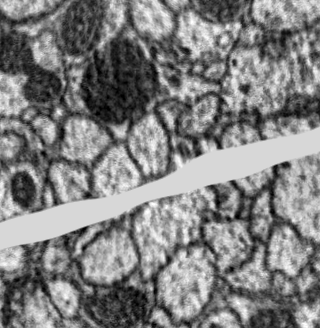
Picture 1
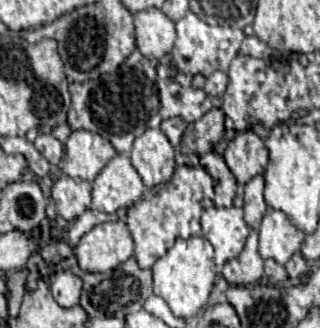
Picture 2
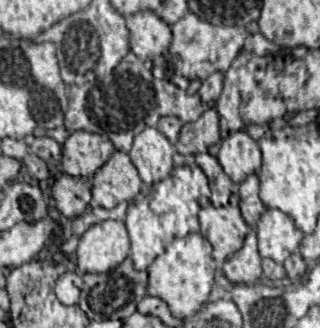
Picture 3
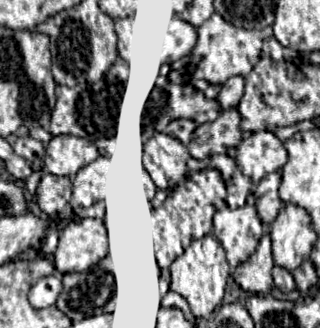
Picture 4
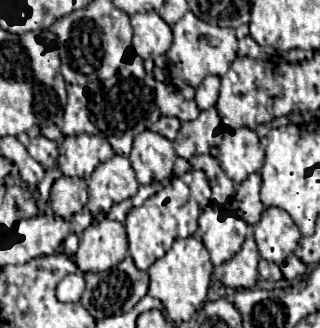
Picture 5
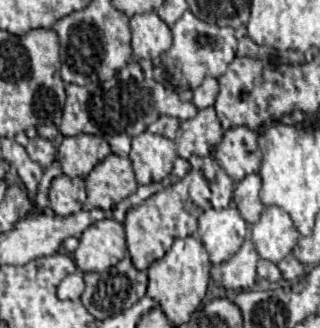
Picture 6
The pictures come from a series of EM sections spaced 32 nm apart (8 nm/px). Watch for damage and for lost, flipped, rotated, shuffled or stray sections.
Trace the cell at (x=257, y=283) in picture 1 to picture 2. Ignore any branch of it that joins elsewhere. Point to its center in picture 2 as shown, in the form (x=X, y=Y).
(x=248, y=268)

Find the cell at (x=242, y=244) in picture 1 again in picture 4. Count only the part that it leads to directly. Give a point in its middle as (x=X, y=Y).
(x=238, y=229)

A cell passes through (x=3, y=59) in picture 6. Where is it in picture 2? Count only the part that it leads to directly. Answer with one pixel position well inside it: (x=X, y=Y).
(x=26, y=86)

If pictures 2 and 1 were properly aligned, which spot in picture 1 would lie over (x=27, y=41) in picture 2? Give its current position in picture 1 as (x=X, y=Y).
(x=28, y=34)

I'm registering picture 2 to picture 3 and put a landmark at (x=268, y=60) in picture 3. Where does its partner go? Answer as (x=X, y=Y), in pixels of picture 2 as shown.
(x=265, y=63)

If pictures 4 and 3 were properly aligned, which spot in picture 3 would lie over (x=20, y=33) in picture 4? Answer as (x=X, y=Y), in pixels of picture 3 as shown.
(x=24, y=42)

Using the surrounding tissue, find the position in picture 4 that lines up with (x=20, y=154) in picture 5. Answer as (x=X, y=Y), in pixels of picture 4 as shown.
(x=5, y=153)

